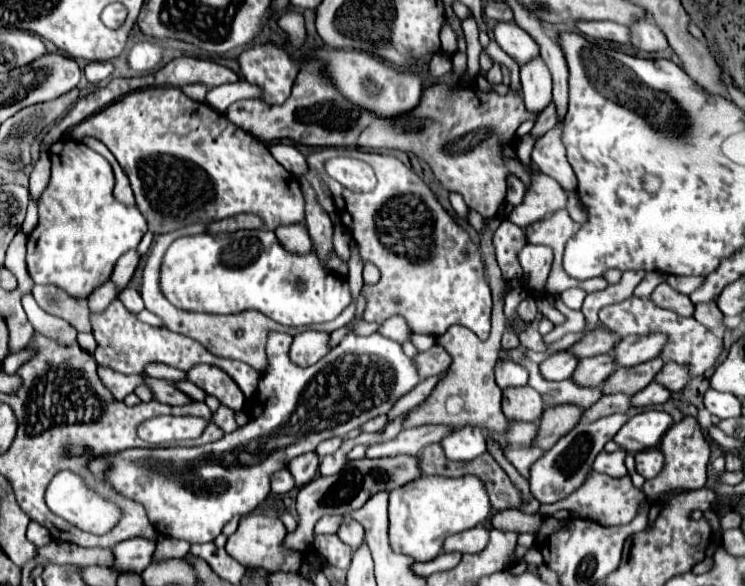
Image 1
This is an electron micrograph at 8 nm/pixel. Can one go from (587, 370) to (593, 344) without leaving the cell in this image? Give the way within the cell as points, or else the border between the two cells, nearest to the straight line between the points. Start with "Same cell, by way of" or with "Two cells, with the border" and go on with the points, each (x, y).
Two cells, with the border (579, 358), (595, 357), (596, 355), (612, 353)

